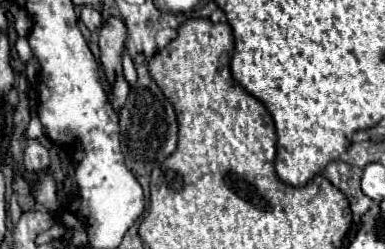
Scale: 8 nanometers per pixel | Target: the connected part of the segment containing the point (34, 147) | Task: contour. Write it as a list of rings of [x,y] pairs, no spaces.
[[[27,139],[23,163],[27,173],[43,173],[49,167],[49,153],[37,139]]]

